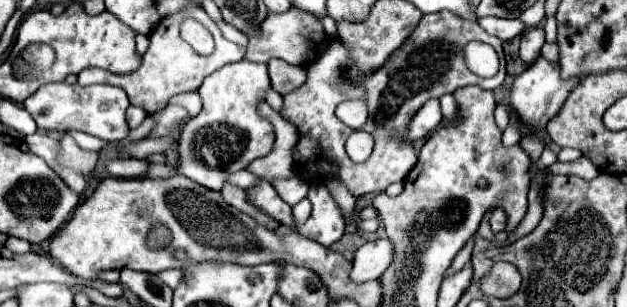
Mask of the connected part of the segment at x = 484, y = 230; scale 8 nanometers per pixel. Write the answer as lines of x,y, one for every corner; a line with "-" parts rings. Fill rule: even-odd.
490,209
489,211
487,211
487,213
485,213
479,228
477,230
477,234
481,237
483,237
484,239
487,239
488,241
493,241
495,235
492,233
490,225
489,225
489,219
491,217
491,213
494,211
495,209

